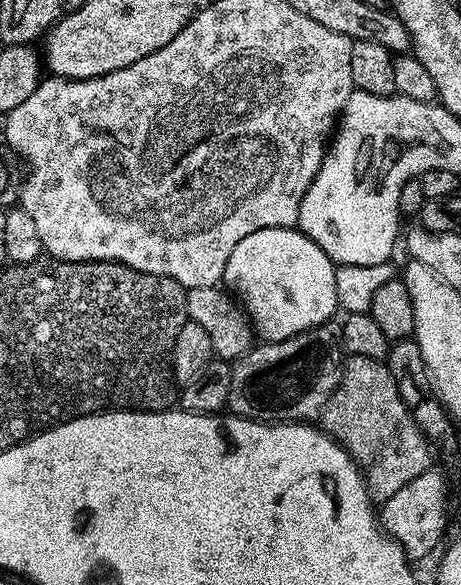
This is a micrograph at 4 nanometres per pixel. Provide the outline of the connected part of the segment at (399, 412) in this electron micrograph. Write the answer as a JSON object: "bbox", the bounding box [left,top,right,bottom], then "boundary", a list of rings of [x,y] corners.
{"bbox":[319,354,435,504],"boundary":[[[358,354],[348,355],[341,368],[341,379],[335,392],[327,400],[319,415],[320,429],[324,430],[344,446],[345,451],[353,458],[360,470],[365,486],[369,489],[369,497],[374,503],[380,504],[391,500],[399,488],[411,484],[415,476],[423,476],[433,465],[435,459],[431,443],[415,424],[407,404],[403,404],[403,396],[399,396],[399,388],[395,384],[395,376],[391,376],[388,365],[382,359],[368,358]]]}

